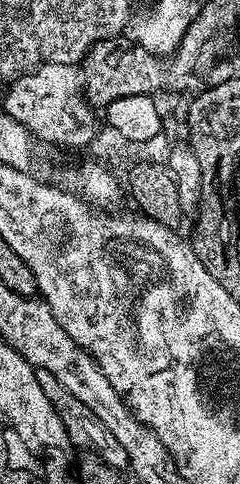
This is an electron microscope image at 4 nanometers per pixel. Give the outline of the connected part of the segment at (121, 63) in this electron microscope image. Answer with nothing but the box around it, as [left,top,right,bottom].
[83,39,169,109]

